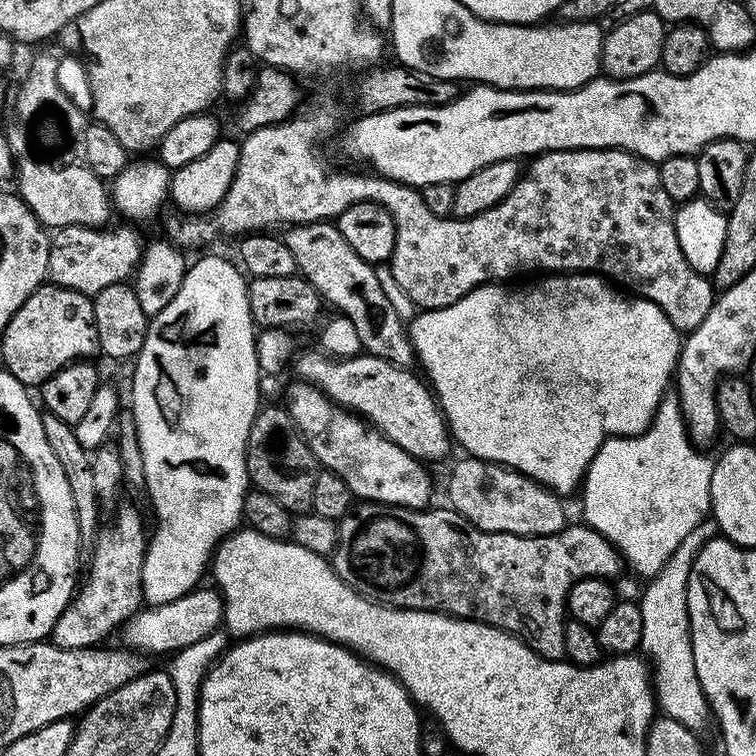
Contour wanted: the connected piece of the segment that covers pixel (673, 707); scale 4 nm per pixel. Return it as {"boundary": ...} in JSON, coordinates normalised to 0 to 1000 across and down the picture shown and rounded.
{"boundary":[[[901,728],[881,738],[881,749],[856,769],[852,784],[844,788],[849,807],[849,849],[847,857],[862,857],[860,888],[865,896],[865,914],[872,940],[880,947],[902,955],[918,970],[939,958],[937,925],[923,902],[923,886],[918,886],[918,860],[910,821],[910,771],[918,749],[921,730]]]}

